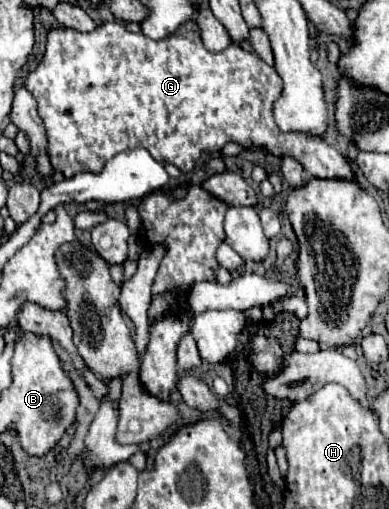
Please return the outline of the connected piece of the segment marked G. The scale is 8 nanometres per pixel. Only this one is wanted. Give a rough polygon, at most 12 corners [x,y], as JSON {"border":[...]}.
{"border":[[192,20],[46,36],[24,86],[50,164],[100,174],[144,146],[192,172],[228,142],[354,176],[284,134],[280,76]]}

